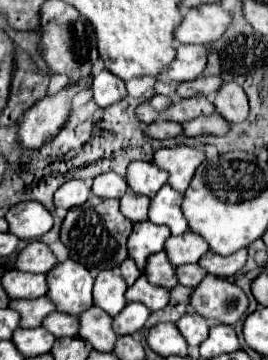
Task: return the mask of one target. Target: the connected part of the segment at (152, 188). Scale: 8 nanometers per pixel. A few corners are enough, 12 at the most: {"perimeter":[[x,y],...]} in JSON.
{"perimeter":[[131,162],[129,188],[153,198],[169,174],[151,162]]}

